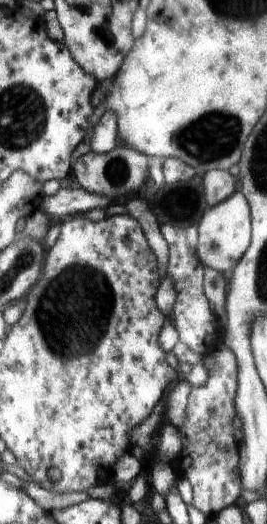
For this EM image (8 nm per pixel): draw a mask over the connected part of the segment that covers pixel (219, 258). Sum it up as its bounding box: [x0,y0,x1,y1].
[195,191,251,275]

